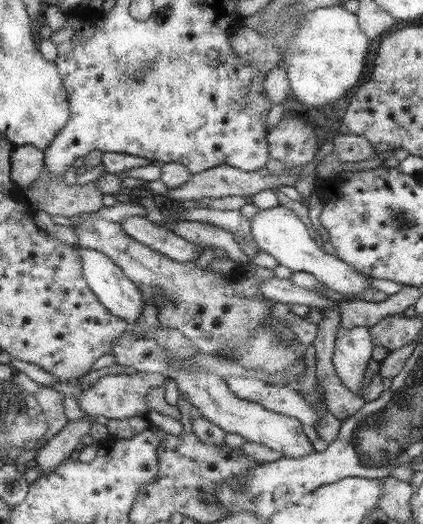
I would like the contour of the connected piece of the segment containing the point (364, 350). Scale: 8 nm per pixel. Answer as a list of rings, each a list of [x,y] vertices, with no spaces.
[[[339,326],[332,364],[342,384],[358,394],[368,362],[372,360],[373,340],[369,327],[355,326],[343,330]]]

